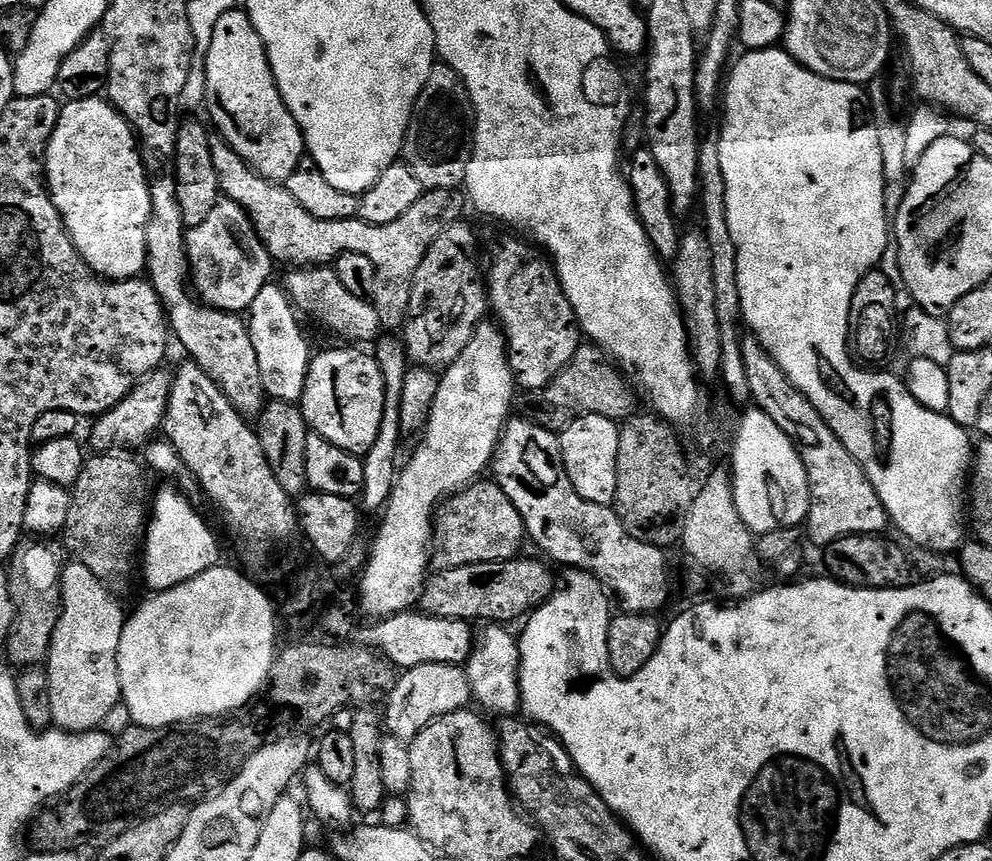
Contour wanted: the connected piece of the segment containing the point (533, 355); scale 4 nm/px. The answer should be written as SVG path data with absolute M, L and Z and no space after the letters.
M508 236L493 246L492 265L486 268L486 295L491 311L496 311L495 319L506 325L508 361L516 375L517 385L521 389L537 392L540 388L547 388L552 379L574 358L582 343L582 333L576 323L574 310L562 290L560 279L556 276L555 267L531 243L520 240Z

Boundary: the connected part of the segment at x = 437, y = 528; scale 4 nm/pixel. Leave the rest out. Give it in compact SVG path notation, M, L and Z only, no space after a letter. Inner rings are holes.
M484 478L469 484L439 505L432 525L430 560L437 569L515 560L521 555L523 544L526 544L526 533L522 514L518 514L514 502L506 498L499 484Z

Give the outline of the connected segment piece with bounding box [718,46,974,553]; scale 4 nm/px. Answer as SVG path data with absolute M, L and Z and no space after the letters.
M783 47L763 48L757 52L745 51L744 57L740 61L731 65L730 71L726 76L726 87L722 92L722 112L724 108L724 125L718 128L720 133L720 153L722 154L722 178L726 178L726 222L730 226L730 238L734 238L734 246L738 250L738 292L740 294L740 314L743 323L746 325L747 331L756 337L757 342L766 349L770 354L770 358L774 358L774 362L778 362L778 366L782 366L782 370L786 374L786 378L790 378L790 382L794 382L794 386L798 386L798 390L802 390L802 394L806 394L806 398L810 398L810 402L814 402L814 410L818 410L818 414L822 414L822 418L830 426L830 430L834 430L834 434L838 434L838 438L842 442L842 446L846 446L846 450L850 450L850 454L860 463L862 470L870 478L870 486L874 486L874 490L878 494L878 498L882 502L882 506L888 512L889 521L904 536L909 536L916 544L921 544L924 548L933 548L936 552L952 552L955 553L961 547L964 536L964 520L966 524L966 485L970 480L970 465L974 460L974 444L968 441L969 433L961 424L955 424L954 421L943 412L935 412L922 407L918 401L911 396L907 383L903 379L900 380L896 376L891 376L888 372L867 372L864 368L859 368L852 361L853 353L850 351L850 337L848 327L850 326L850 310L852 309L852 299L858 290L858 282L862 282L862 278L867 272L873 271L877 267L876 264L884 256L884 251L888 248L888 229L890 223L886 218L883 208L883 162L882 151L878 142L878 130L875 128L873 114L869 105L869 93L865 91L861 85L847 84L846 82L838 82L831 80L825 76L814 74L808 68L803 68L799 62L791 56Z

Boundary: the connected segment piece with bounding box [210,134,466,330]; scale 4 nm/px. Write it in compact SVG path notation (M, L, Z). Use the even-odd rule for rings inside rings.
M216 134L212 136L210 142L210 155L214 158L214 174L218 174L221 193L227 199L238 202L244 210L248 212L248 217L252 220L257 234L262 238L266 250L272 256L273 261L280 260L287 266L328 266L336 261L344 252L357 252L366 254L370 262L374 262L376 273L380 279L380 284L376 288L374 303L378 310L380 327L384 330L403 329L404 319L408 316L410 310L410 290L412 289L412 280L416 277L418 266L422 266L422 258L430 250L430 246L439 236L444 233L452 224L461 219L466 208L466 196L460 188L429 188L398 218L398 222L389 224L367 224L366 221L359 218L354 220L319 220L314 218L314 214L308 214L298 202L294 202L294 194L290 194L287 186L280 182L267 180L266 177L258 175L244 161L242 157L228 145L223 136Z

